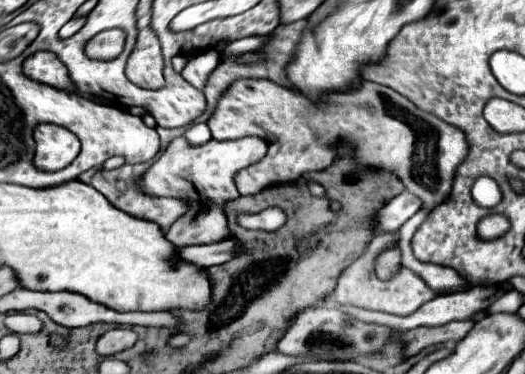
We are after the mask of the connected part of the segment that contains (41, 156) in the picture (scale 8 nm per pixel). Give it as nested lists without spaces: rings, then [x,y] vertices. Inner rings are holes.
[[[39,124],[33,132],[33,138],[37,142],[35,164],[41,170],[61,170],[67,167],[81,149],[75,134],[53,124]]]

